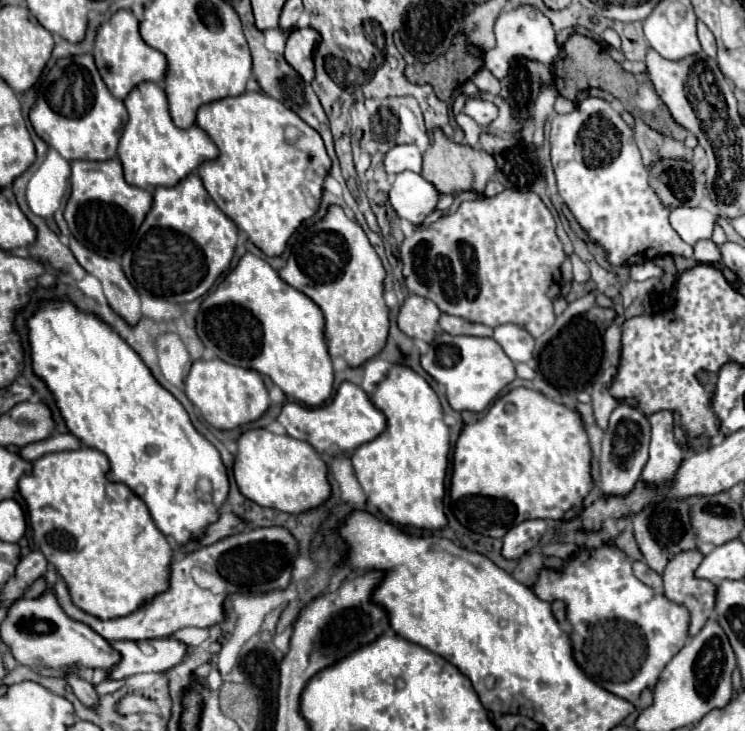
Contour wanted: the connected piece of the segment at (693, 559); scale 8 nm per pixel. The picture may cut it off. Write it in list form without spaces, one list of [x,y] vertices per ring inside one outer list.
[[[691,549],[691,551],[681,551],[677,553],[665,573],[663,573],[663,583],[665,583],[665,597],[687,607],[689,613],[691,613],[691,627],[689,627],[689,633],[691,635],[697,635],[697,631],[701,631],[701,627],[707,623],[707,619],[713,615],[715,611],[715,595],[717,595],[717,587],[713,581],[707,581],[707,579],[697,579],[695,577],[695,569],[699,567],[699,563],[703,561],[703,553],[699,549]]]

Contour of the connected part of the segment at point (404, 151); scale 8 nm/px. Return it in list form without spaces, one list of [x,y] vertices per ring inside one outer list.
[[[413,143],[395,145],[385,157],[385,169],[389,175],[397,175],[405,169],[421,173],[421,151]]]

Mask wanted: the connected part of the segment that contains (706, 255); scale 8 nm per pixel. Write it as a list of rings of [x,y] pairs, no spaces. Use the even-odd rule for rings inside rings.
[[[711,239],[695,243],[695,259],[699,263],[717,263],[719,257],[721,257],[721,253],[719,253],[717,245]]]

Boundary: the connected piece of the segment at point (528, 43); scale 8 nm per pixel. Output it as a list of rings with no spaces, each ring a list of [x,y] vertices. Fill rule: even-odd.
[[[517,5],[501,13],[495,23],[495,37],[497,37],[495,49],[485,53],[485,69],[489,69],[497,79],[505,79],[505,75],[509,73],[509,63],[515,57],[527,57],[549,65],[559,53],[551,21],[533,5]]]

